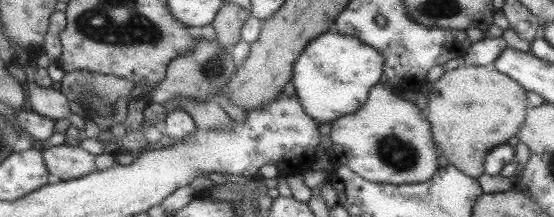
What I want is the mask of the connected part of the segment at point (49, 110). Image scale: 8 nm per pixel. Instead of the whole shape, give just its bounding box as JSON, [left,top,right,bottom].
[25,79,72,120]

